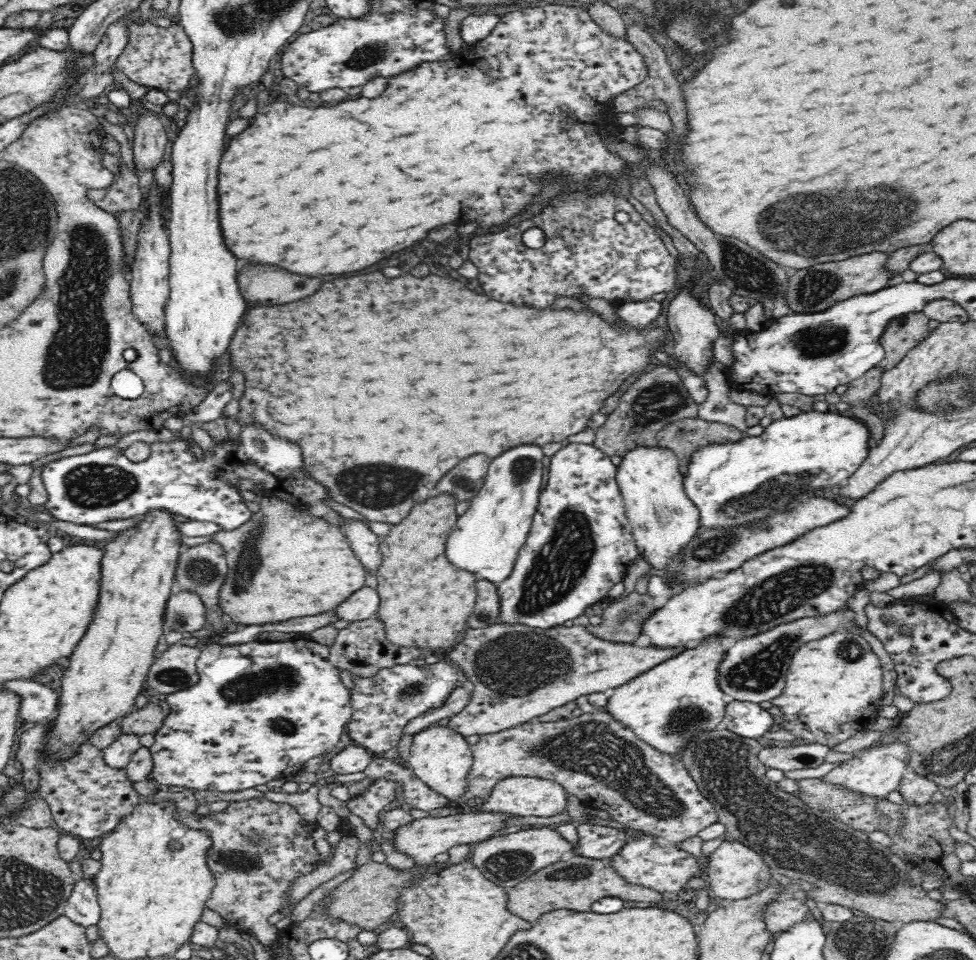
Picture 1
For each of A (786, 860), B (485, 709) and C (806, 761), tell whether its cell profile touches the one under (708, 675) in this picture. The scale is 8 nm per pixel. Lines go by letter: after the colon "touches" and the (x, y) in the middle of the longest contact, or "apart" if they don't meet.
A: touches (700, 735)
B: touches (651, 668)
C: apart

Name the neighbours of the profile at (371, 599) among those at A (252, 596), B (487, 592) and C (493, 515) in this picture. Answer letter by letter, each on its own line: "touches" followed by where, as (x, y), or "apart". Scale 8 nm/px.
A: touches (348, 597)
B: apart
C: apart

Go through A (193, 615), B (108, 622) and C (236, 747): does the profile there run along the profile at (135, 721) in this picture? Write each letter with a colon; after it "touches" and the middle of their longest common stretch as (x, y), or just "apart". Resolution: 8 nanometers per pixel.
A: apart
B: touches (128, 713)
C: touches (161, 725)

